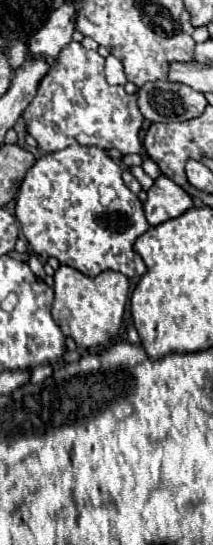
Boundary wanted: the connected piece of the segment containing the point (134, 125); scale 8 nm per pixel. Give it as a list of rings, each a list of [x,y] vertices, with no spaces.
[[[76,41],[58,53],[58,61],[50,61],[50,73],[42,77],[42,85],[38,85],[38,93],[22,117],[26,121],[26,133],[38,141],[44,153],[64,149],[68,139],[98,149],[118,149],[122,155],[140,153],[142,149],[138,131],[144,117],[138,109],[136,95],[128,95],[124,87],[108,85],[104,77],[104,57],[84,49],[82,43]]]

